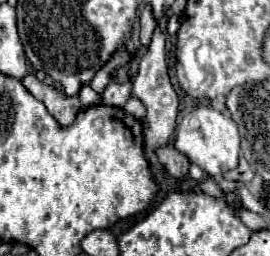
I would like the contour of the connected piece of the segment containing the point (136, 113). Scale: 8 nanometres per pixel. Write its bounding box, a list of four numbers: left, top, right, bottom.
[125,97,145,119]

